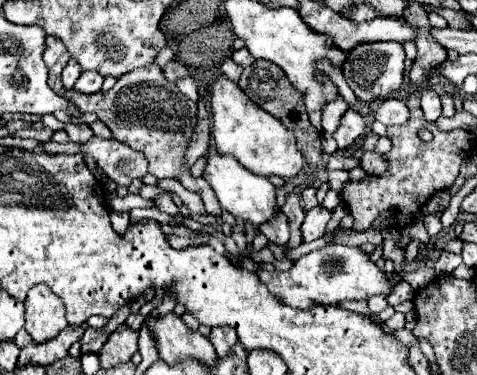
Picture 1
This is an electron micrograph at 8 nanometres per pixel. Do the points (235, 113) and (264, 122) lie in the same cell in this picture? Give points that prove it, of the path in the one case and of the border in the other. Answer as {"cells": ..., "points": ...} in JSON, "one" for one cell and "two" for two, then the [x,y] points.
{"cells":"one","points":[[251,126]]}

